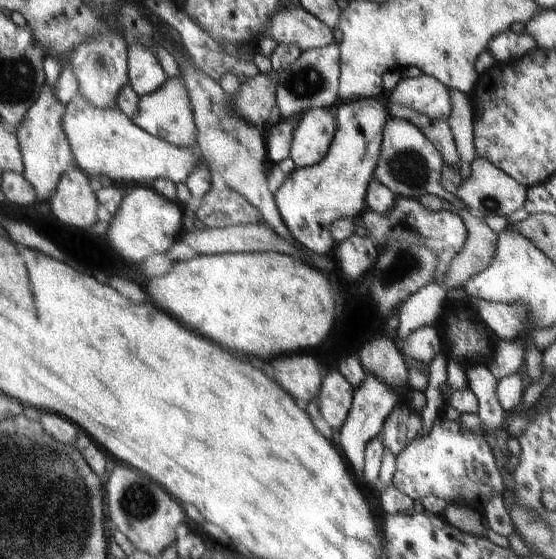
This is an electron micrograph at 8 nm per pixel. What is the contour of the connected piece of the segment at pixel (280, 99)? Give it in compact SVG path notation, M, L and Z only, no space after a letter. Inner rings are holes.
M331 43L322 49L304 50L288 69L267 73L276 88L276 105L284 120L294 121L311 109L334 110L339 102L340 48L339 43Z

